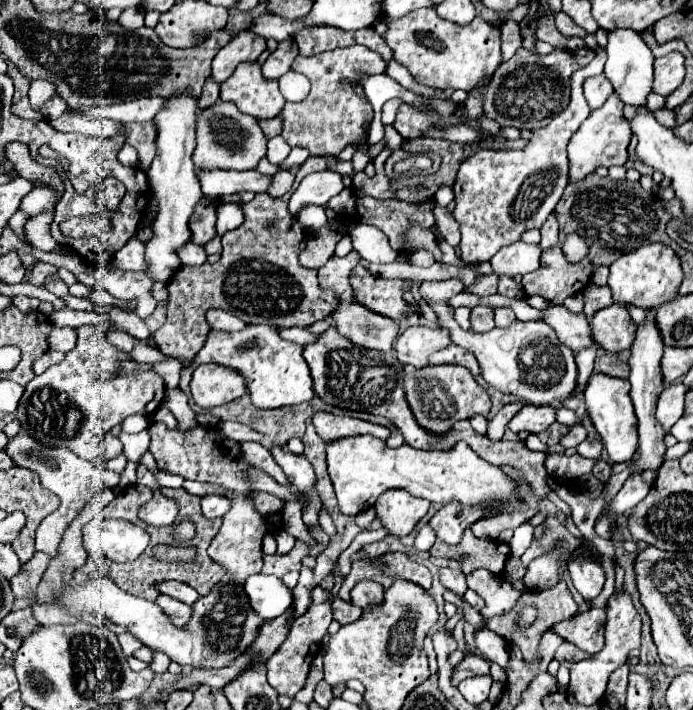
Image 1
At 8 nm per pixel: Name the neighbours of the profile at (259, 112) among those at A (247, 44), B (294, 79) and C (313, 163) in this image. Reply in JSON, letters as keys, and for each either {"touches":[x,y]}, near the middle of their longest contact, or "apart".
{"A":{"touches":[236,68]},"B":{"touches":[281,91]},"C":"apart"}

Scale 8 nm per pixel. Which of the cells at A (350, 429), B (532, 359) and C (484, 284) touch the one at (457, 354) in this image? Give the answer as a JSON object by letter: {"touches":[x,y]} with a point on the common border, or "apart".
{"A":"apart","B":{"touches":[471,352]},"C":"apart"}

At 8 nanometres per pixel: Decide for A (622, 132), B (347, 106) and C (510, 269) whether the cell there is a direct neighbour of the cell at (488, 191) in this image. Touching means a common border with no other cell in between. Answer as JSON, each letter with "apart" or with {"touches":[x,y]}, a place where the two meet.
{"A":{"touches":[567,145]},"B":"apart","C":{"touches":[503,247]}}

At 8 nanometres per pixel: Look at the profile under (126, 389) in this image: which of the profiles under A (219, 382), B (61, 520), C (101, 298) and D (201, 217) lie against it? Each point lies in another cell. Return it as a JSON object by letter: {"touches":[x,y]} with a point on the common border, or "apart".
{"A":"apart","B":{"touches":[60,446]},"C":"apart","D":"apart"}

